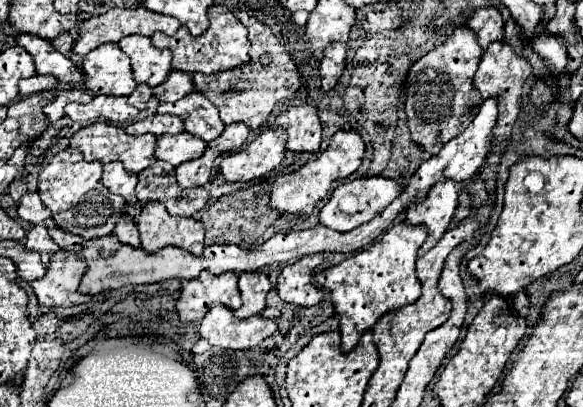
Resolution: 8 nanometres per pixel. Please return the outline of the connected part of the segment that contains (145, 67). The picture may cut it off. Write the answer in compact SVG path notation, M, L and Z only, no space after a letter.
M128 35L118 43L118 47L130 57L136 83L158 87L160 83L166 81L168 73L172 71L170 51L156 49L150 37Z

